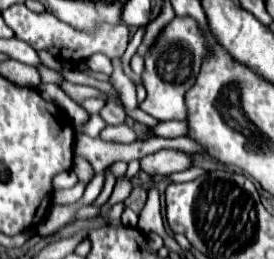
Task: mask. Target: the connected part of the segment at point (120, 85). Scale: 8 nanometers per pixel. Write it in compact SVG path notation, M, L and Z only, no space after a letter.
M121 57L112 60L114 71L110 76L110 84L114 86L114 90L120 94L122 102L128 106L128 108L136 108L138 102L136 102L136 88L130 79L122 74L122 60Z

